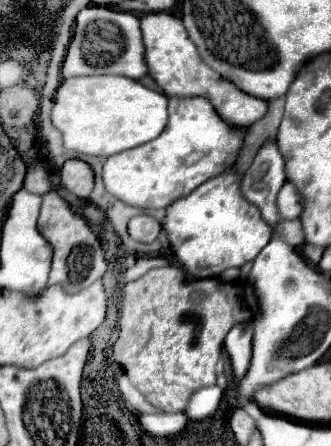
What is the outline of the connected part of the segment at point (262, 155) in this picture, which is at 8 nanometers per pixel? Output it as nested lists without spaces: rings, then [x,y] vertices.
[[[268,138],[258,150],[254,162],[244,172],[242,194],[248,202],[262,210],[262,218],[276,228],[280,224],[280,214],[276,210],[276,196],[286,182],[284,158],[278,150],[276,138]]]

